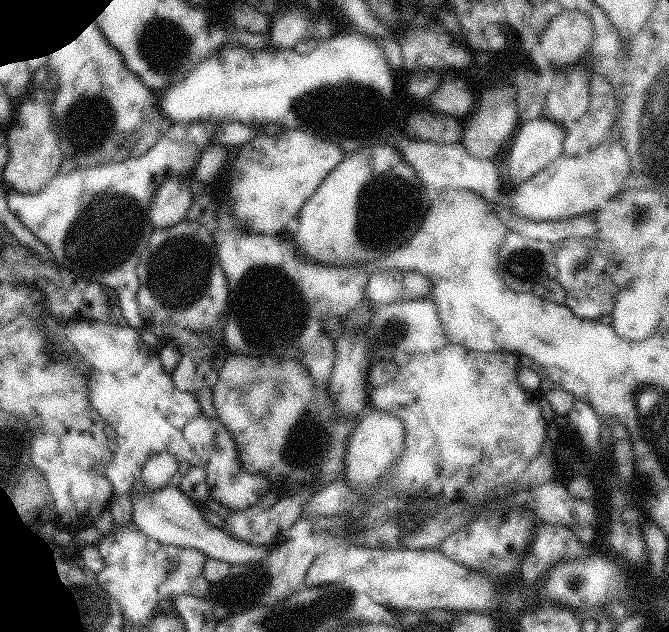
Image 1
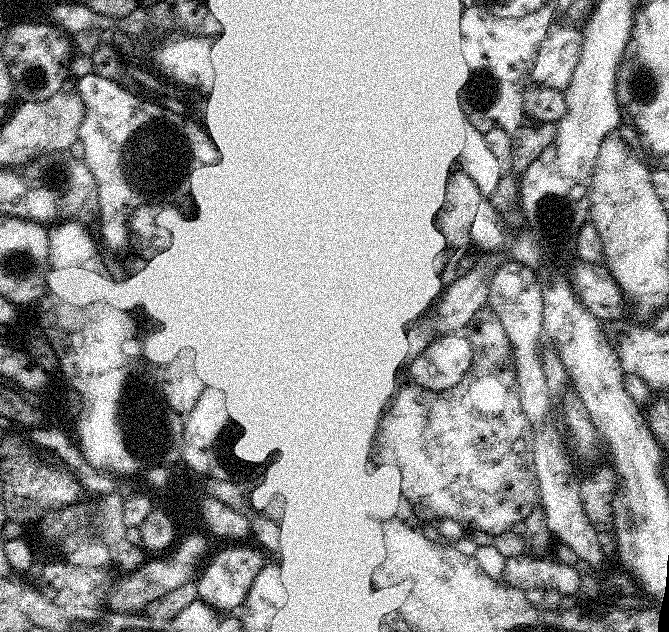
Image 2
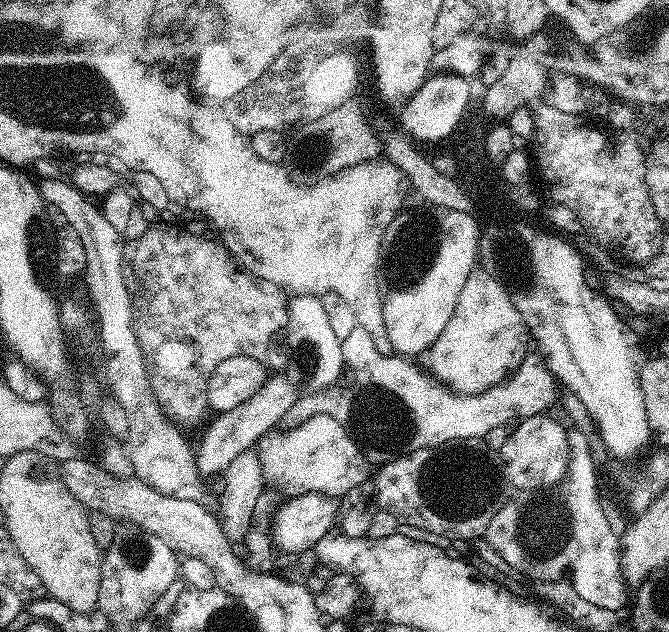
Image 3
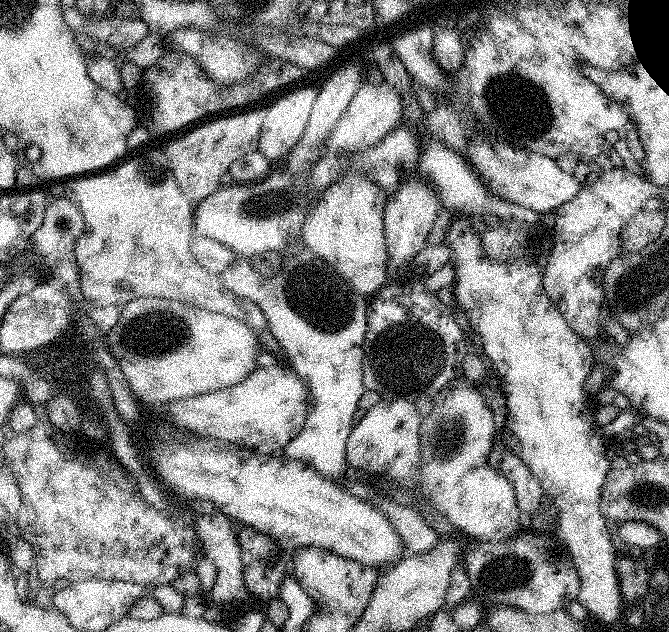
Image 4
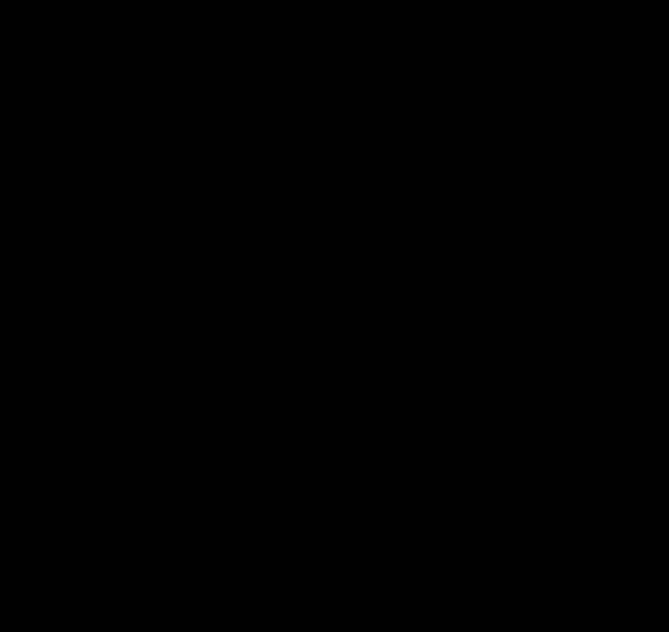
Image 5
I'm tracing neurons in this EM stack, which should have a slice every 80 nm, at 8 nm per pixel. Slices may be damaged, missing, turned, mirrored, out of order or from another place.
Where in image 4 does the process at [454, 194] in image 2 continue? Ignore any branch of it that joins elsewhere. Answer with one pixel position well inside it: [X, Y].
[368, 115]

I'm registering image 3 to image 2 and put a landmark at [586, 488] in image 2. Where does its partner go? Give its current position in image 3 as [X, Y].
[78, 267]

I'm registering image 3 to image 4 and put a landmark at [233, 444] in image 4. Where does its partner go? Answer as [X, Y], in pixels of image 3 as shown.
[519, 306]

